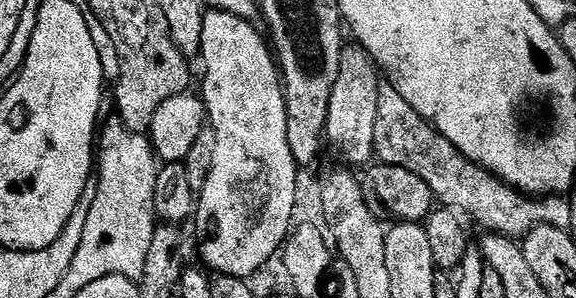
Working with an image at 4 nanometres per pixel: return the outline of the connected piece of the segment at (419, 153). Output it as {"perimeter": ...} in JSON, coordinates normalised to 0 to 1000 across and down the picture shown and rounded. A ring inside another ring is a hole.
{"perimeter":[[[663,279],[658,292],[658,386],[651,399],[651,527],[663,554],[689,554],[717,577],[741,614],[753,664],[767,691],[830,742],[839,765],[849,768],[842,775],[854,775],[863,789],[905,789],[927,752],[924,721],[910,701],[910,658],[899,654],[856,584],[842,577],[833,554],[813,540],[674,279]]]}

